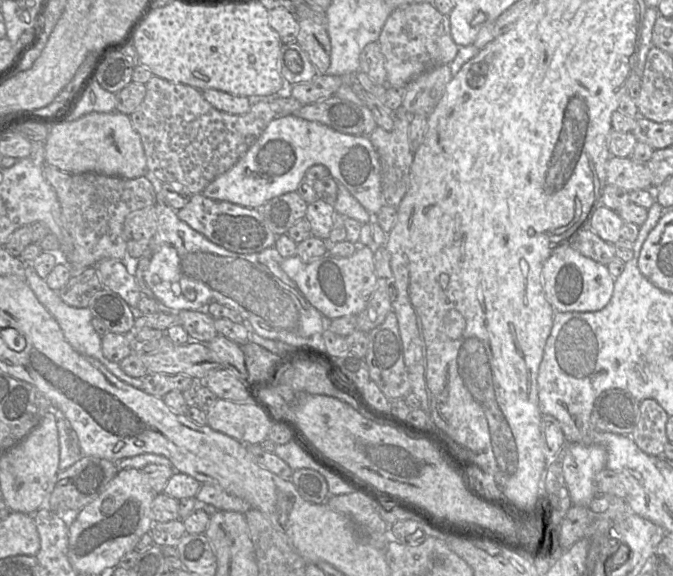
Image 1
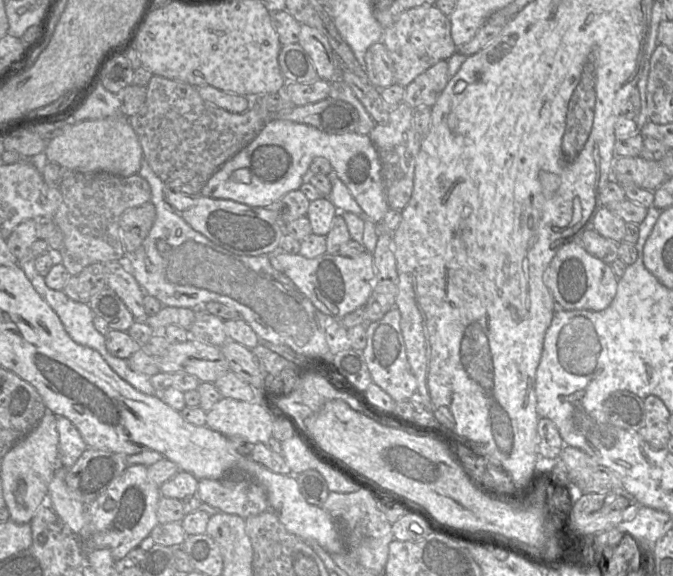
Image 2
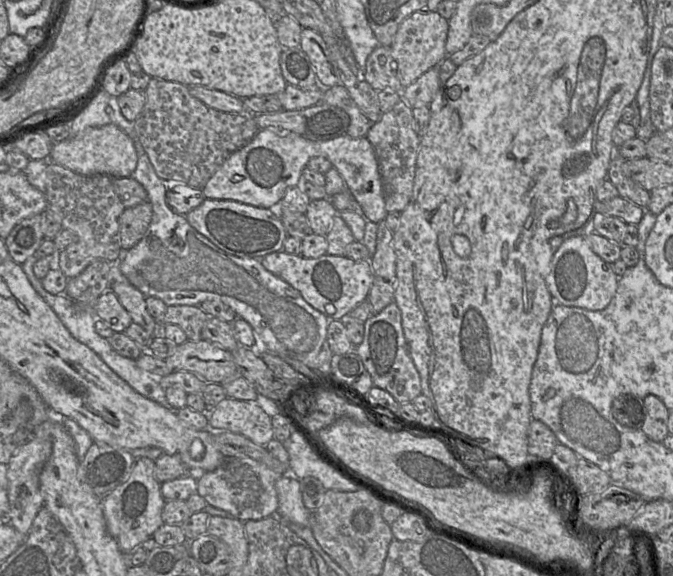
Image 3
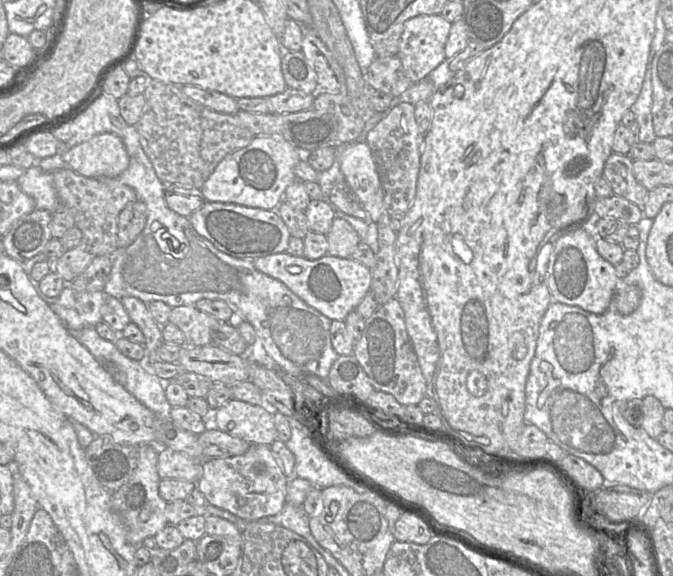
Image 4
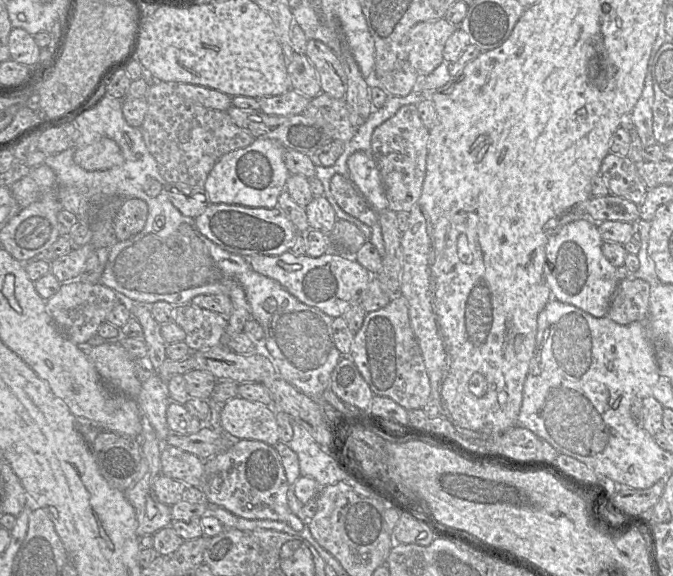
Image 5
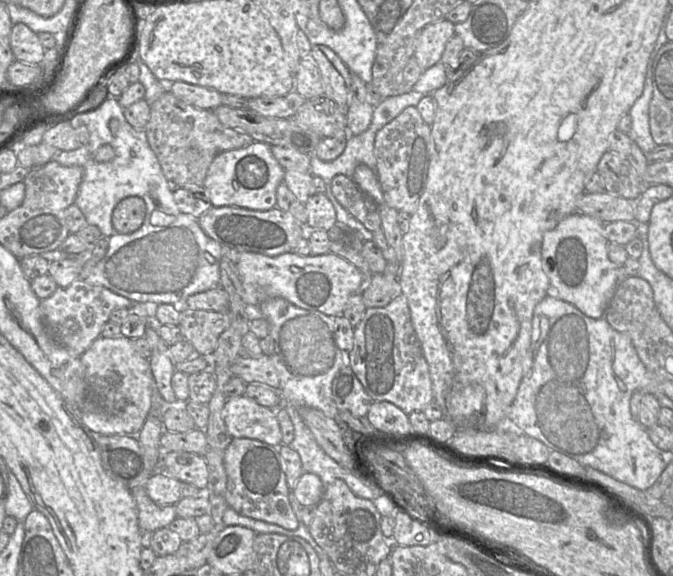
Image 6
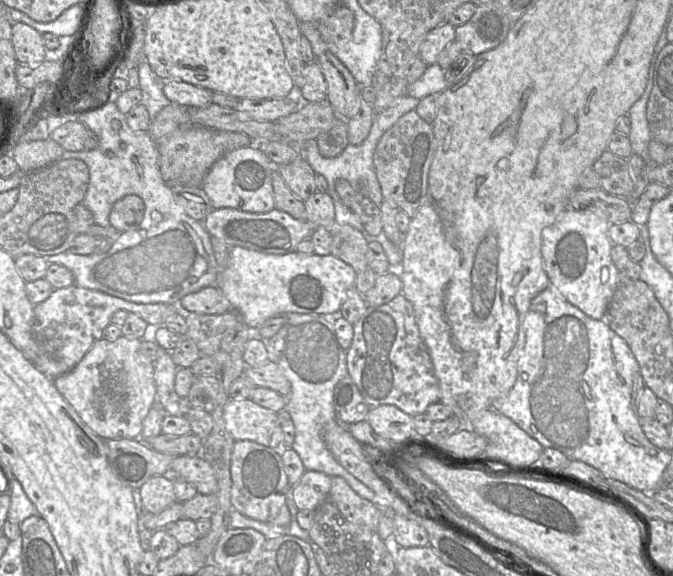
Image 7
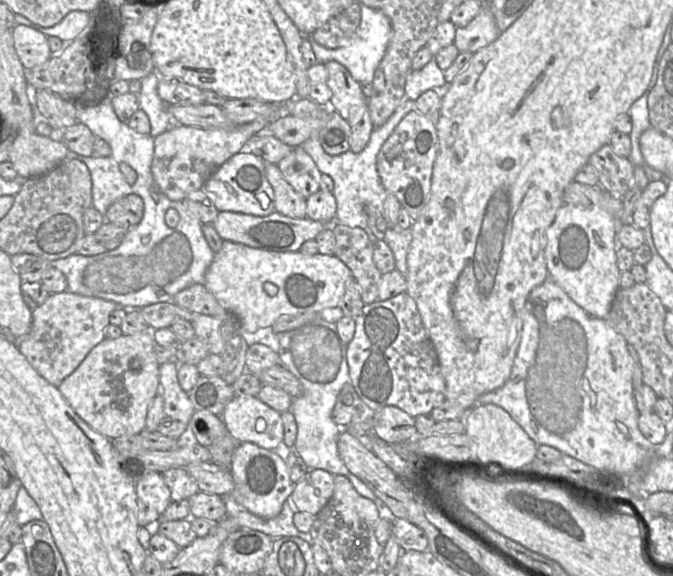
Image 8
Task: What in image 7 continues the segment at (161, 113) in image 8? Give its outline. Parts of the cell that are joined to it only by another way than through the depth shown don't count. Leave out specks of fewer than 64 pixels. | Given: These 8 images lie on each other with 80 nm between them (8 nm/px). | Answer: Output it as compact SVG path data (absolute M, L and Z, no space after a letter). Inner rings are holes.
M147 61L138 64L138 75L142 93L140 103L146 107L152 120L171 103L163 93L165 81L156 75Z

